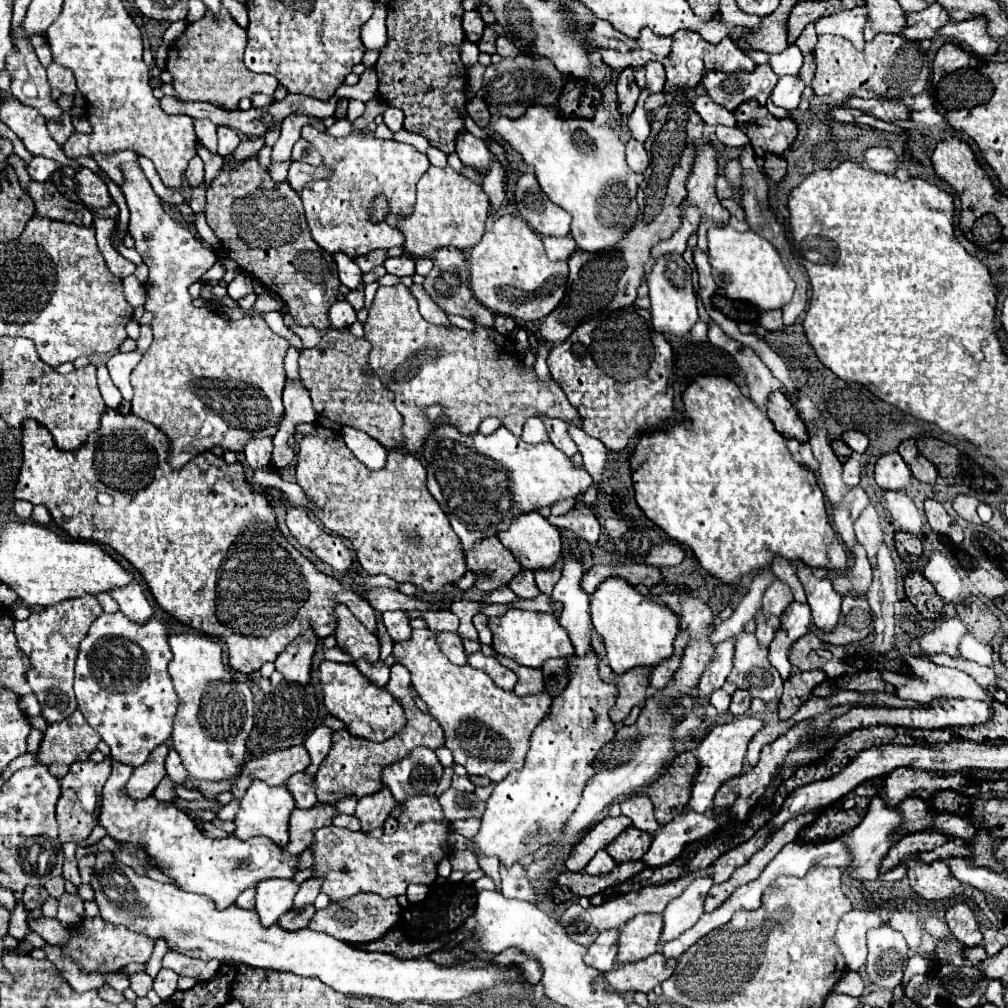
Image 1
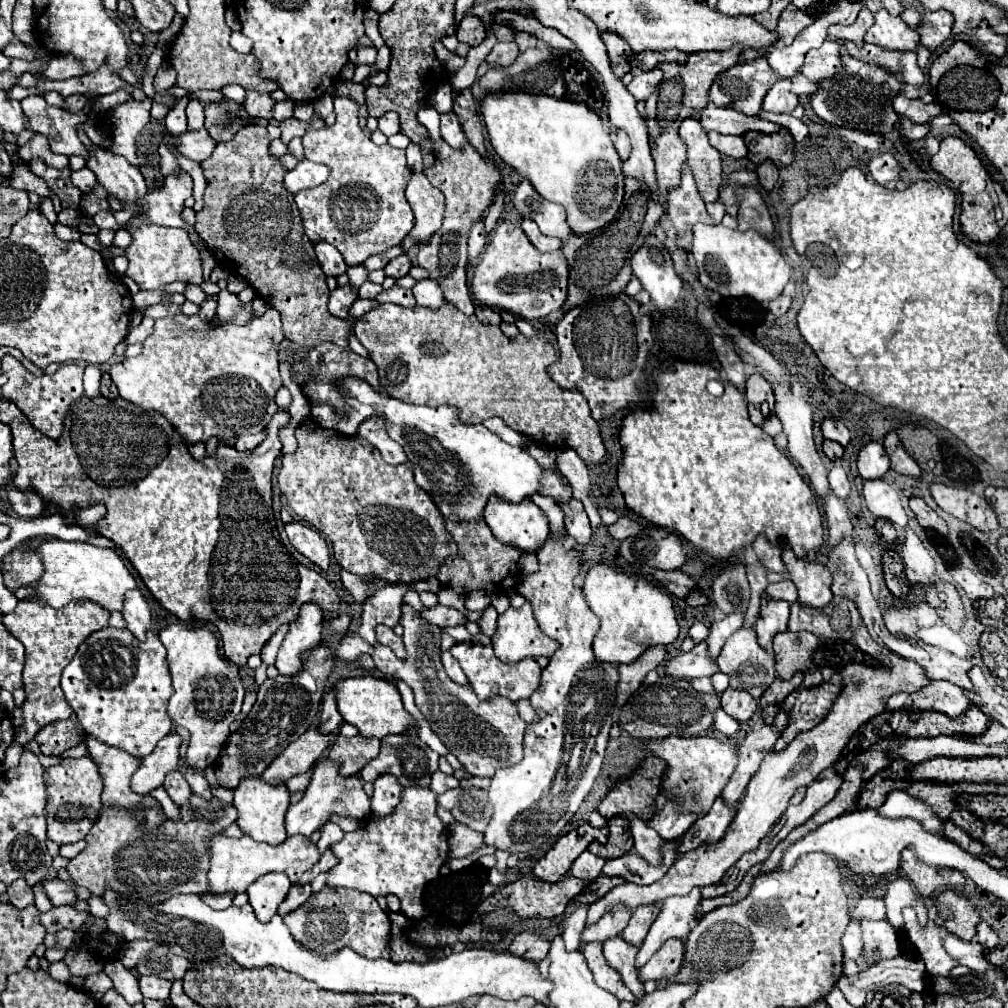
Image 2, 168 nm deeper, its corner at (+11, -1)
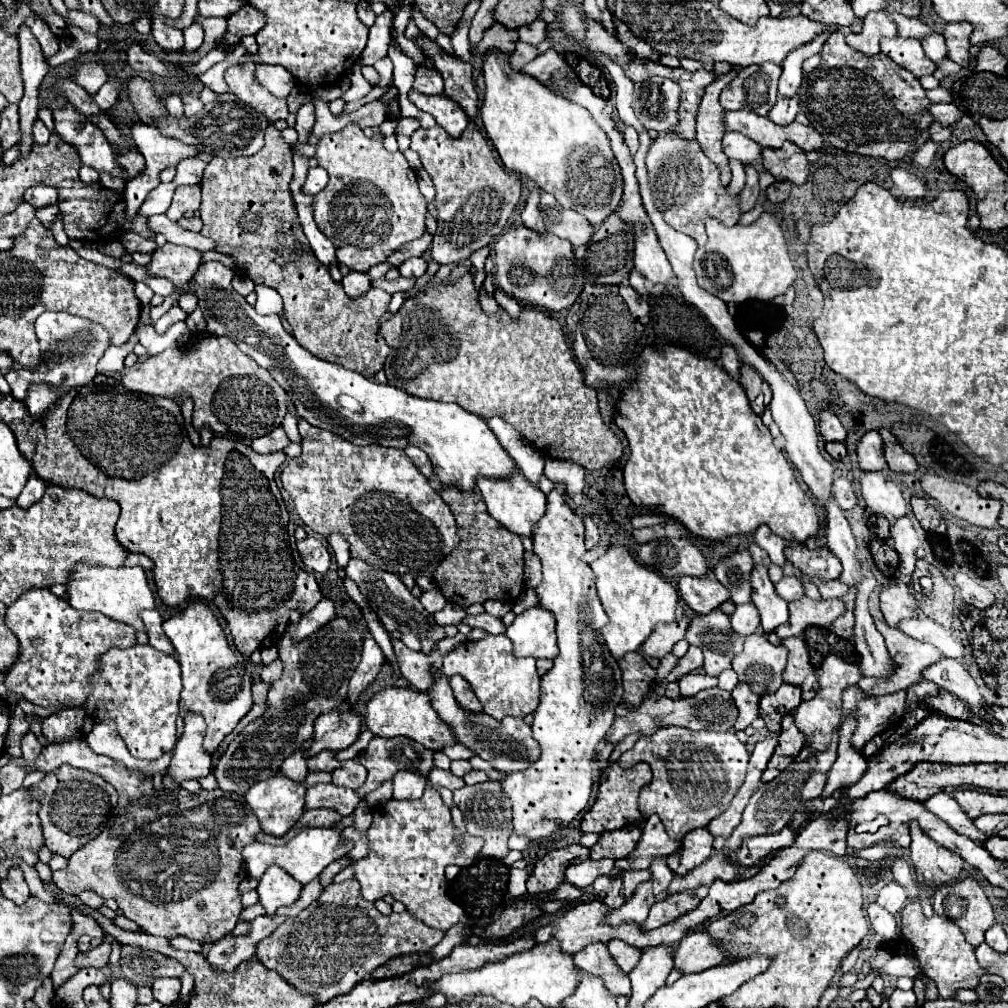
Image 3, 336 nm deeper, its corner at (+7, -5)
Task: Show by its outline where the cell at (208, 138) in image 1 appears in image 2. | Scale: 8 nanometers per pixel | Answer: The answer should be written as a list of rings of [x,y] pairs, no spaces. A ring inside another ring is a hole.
[[[190,99],[186,107],[186,115],[188,115],[188,131],[196,131],[204,127],[204,111],[198,99]]]

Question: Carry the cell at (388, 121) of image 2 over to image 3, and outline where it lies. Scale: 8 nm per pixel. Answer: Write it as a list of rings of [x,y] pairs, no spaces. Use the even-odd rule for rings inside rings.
[[[402,117],[398,119],[398,125],[396,125],[396,135],[412,135],[416,129],[420,129],[420,123],[416,119],[410,119],[410,117]]]

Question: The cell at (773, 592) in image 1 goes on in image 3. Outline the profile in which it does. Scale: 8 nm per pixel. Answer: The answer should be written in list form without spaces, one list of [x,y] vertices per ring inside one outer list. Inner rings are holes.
[[[782,577],[780,583],[776,583],[776,593],[784,599],[784,601],[794,601],[794,599],[800,599],[804,595],[804,589],[802,589],[802,583],[796,579],[796,577]]]

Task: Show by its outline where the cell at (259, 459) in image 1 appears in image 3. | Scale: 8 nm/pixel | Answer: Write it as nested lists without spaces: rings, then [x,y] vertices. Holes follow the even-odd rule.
[[[278,427],[278,429],[274,429],[272,433],[254,439],[254,441],[252,441],[252,449],[254,449],[256,453],[274,453],[274,451],[282,451],[288,443],[290,443],[288,435],[284,433],[282,427]]]

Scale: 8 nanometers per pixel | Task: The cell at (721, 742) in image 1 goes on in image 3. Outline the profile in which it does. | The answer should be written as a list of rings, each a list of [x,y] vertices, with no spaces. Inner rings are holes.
[[[652,815],[642,827],[642,837],[634,853],[626,859],[616,859],[616,867],[610,875],[616,875],[620,869],[648,869],[654,857],[668,857],[678,849],[680,843],[676,839],[670,839],[658,815]]]

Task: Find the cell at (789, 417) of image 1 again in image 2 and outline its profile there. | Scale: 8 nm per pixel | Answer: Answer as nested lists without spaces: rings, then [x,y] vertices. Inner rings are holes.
[[[752,373],[746,379],[746,399],[748,399],[748,413],[754,425],[762,425],[768,415],[774,413],[774,395],[766,379],[758,373]]]

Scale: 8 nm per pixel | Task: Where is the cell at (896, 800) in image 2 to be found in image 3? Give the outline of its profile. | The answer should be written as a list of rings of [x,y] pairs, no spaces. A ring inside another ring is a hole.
[[[944,791],[932,795],[932,799],[926,799],[924,807],[928,811],[932,811],[936,817],[940,817],[942,821],[946,821],[956,833],[966,835],[974,841],[984,841],[986,839],[986,835],[974,827],[972,819],[966,817],[966,813],[958,807],[958,803],[950,795],[946,795]]]

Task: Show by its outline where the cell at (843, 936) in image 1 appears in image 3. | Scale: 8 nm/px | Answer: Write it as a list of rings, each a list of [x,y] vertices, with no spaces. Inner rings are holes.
[[[894,881],[888,883],[888,885],[878,893],[878,899],[876,899],[876,903],[882,905],[884,909],[888,909],[892,915],[900,913],[900,911],[904,909],[906,901],[908,901],[908,893],[906,893],[906,889],[900,887],[900,885],[894,883]]]

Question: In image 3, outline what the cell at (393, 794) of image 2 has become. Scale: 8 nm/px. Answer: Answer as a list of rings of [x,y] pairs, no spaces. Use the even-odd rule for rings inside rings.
[[[398,771],[392,779],[392,799],[396,799],[396,801],[420,799],[420,795],[424,793],[424,787],[426,787],[426,779],[420,777],[418,773]]]

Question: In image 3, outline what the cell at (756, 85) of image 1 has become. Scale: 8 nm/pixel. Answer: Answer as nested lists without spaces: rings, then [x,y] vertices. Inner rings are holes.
[[[764,63],[762,67],[752,65],[746,67],[746,73],[742,73],[742,81],[732,81],[730,85],[724,87],[722,95],[720,95],[720,105],[728,111],[728,109],[752,109],[758,115],[768,115],[768,111],[774,107],[776,103],[776,87],[778,87],[778,79],[780,79],[782,67],[776,63]]]

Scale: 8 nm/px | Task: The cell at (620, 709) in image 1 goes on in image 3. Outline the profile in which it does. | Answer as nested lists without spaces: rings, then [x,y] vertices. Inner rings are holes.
[[[682,617],[682,619],[678,619],[676,623],[670,623],[670,625],[658,625],[654,629],[654,633],[640,647],[640,655],[644,659],[650,659],[650,657],[652,659],[662,659],[664,655],[668,655],[672,651],[676,641],[684,639],[686,629],[688,629],[686,617]]]

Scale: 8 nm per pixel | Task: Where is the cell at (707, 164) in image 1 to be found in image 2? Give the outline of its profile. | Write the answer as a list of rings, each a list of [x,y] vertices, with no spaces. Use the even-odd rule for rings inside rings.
[[[692,115],[680,125],[680,137],[688,145],[686,165],[692,167],[694,179],[700,187],[704,201],[716,201],[722,185],[722,157],[708,143],[708,131],[700,125],[700,119]]]

